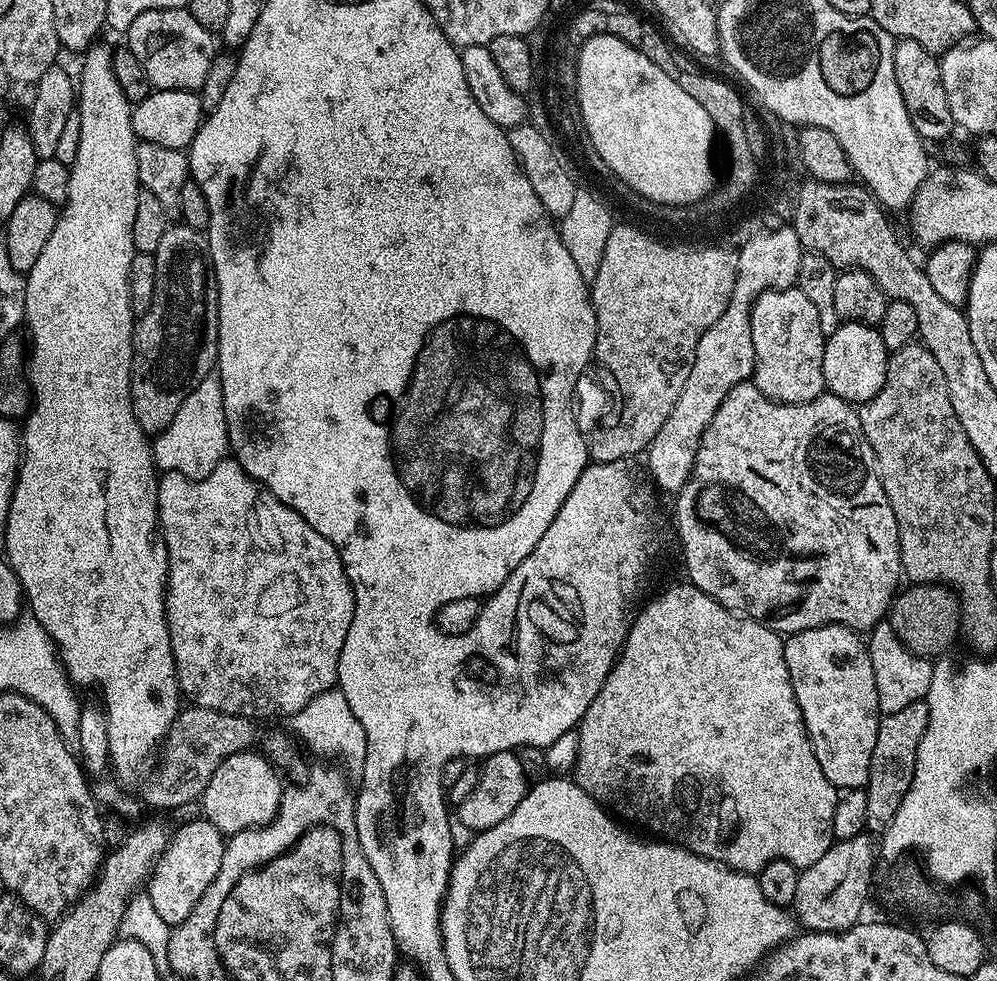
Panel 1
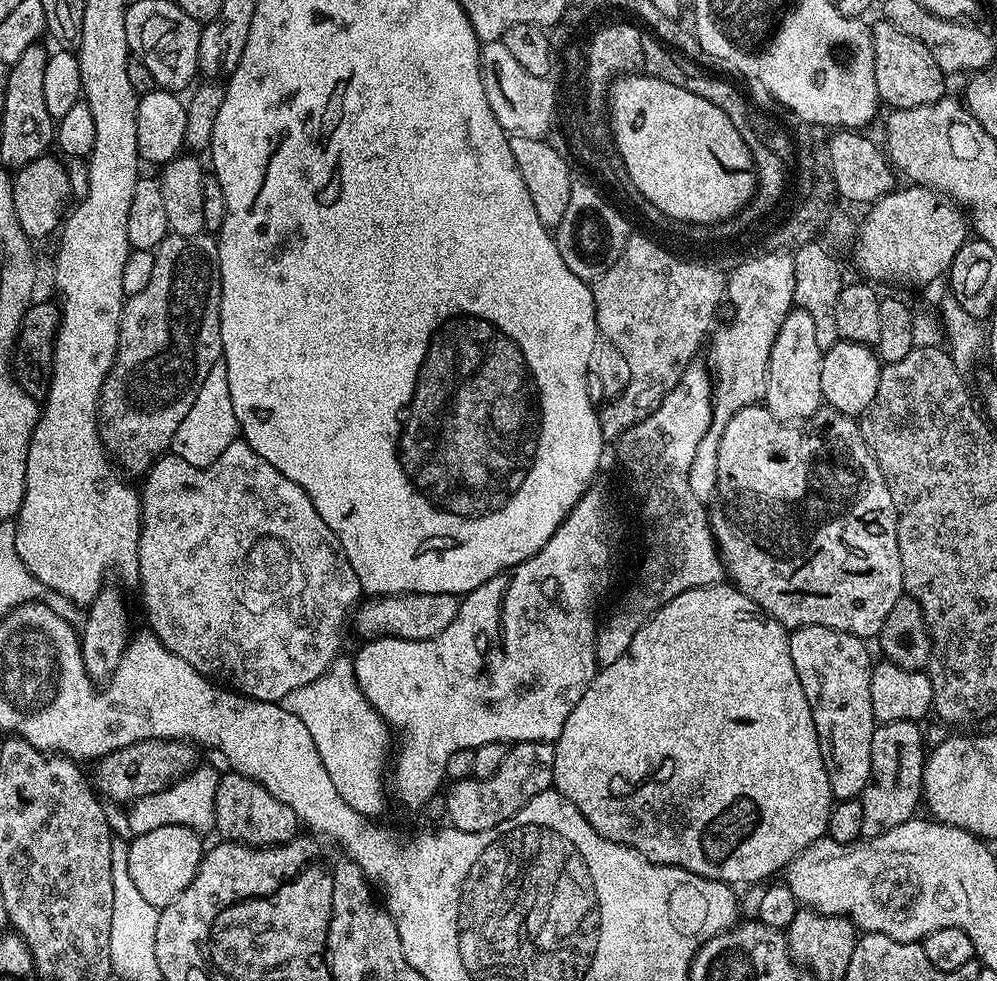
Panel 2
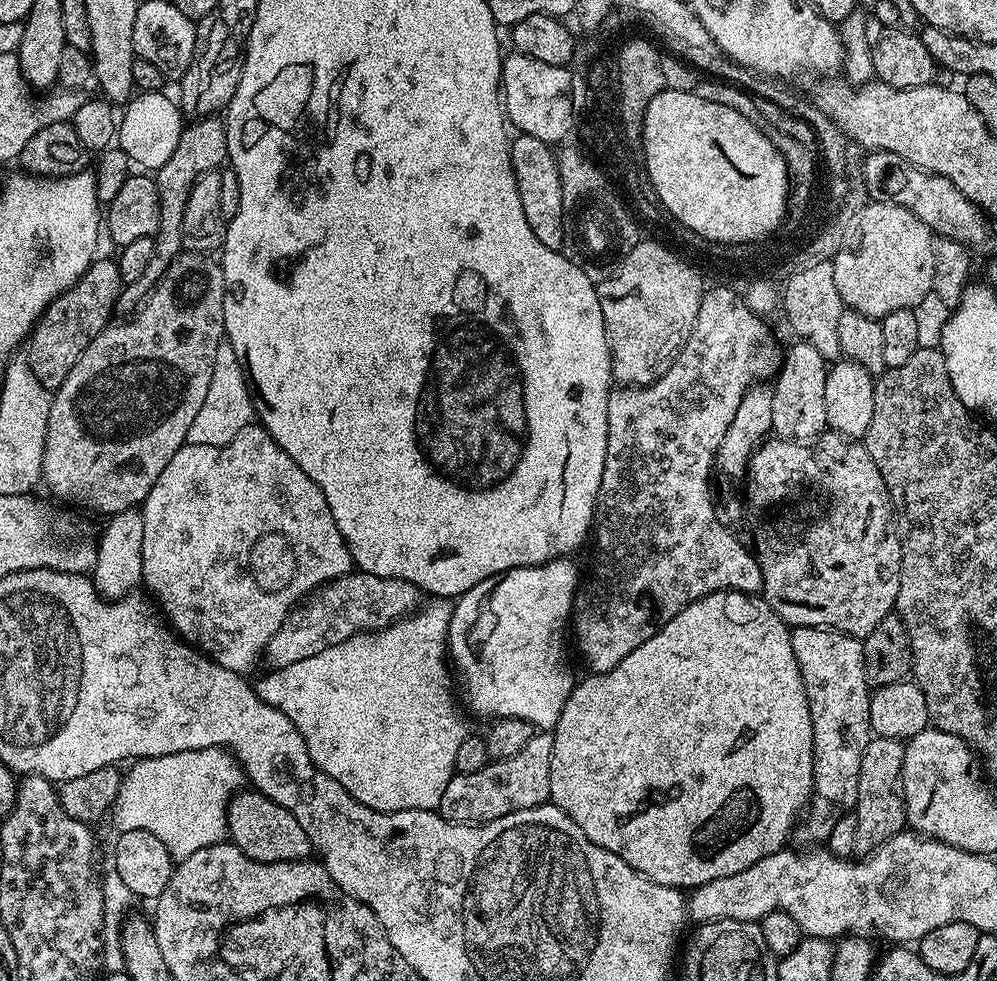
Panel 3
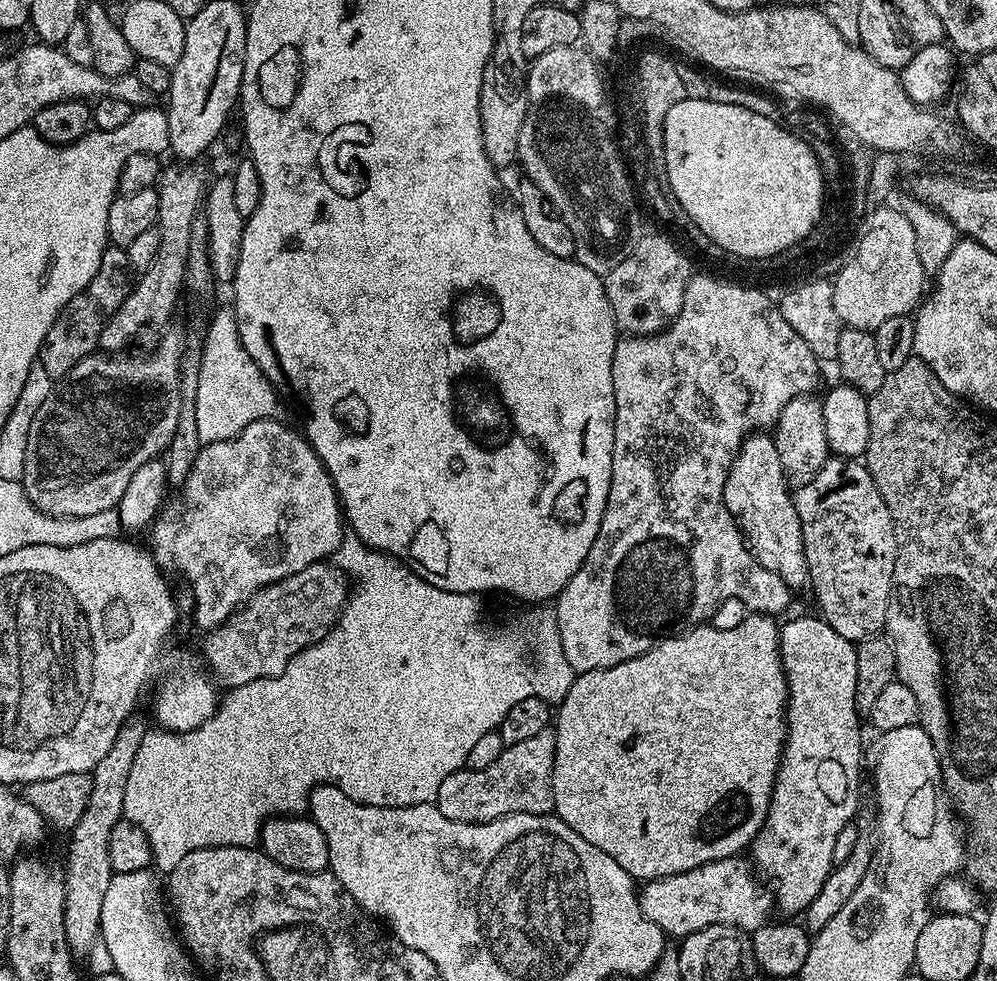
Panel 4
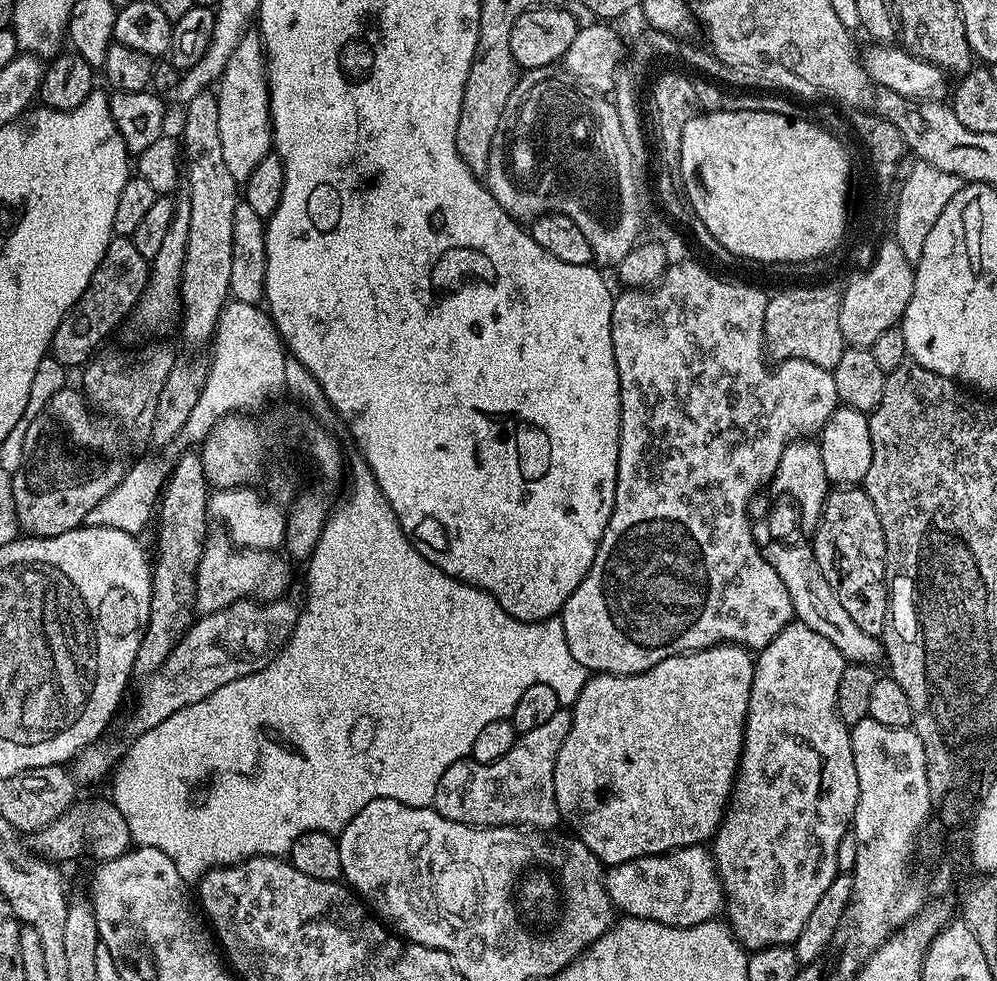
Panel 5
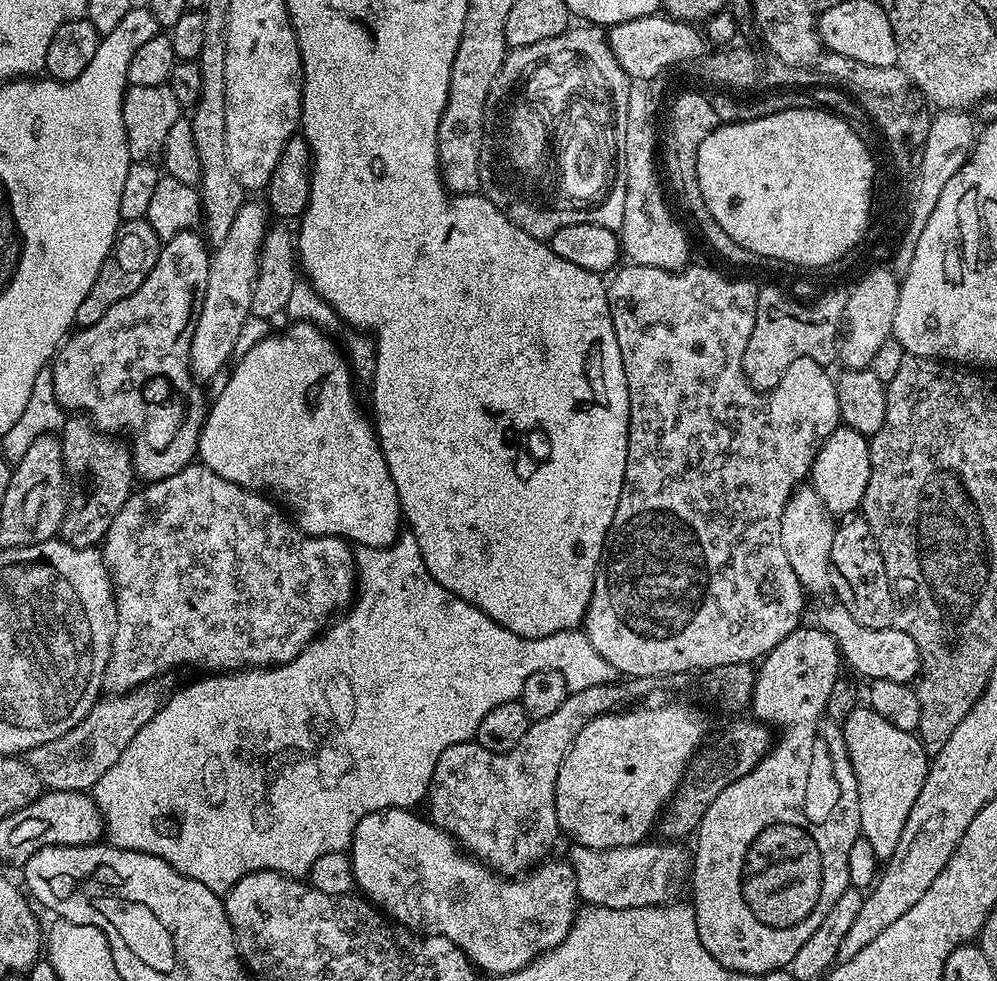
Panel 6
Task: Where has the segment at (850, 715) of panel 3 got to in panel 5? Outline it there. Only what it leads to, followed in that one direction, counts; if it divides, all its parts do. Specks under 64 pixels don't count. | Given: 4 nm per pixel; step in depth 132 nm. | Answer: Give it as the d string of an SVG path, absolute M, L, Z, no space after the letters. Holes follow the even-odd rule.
M793 622L786 625L766 647L759 649L755 661L748 718L744 723L744 749L740 755L740 771L736 774L736 786L732 789L732 799L728 801L728 811L710 841L712 859L716 861L716 872L720 875L720 884L726 897L727 923L731 927L732 935L748 950L795 945L798 934L802 934L802 926L806 926L806 918L810 918L814 906L818 906L822 894L826 894L830 882L834 882L838 875L838 842L842 842L842 838L850 831L854 810L858 806L858 774L852 757L850 728L836 713L838 686L842 682L842 670L846 663L844 656L838 654L838 649L826 638L822 638L822 634L810 630L810 626Z

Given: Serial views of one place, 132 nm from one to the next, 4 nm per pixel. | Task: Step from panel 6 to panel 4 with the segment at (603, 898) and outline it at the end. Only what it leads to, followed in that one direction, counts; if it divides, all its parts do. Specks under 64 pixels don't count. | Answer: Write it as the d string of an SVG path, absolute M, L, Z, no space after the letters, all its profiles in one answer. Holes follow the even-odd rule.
M731 856L718 862L706 862L706 866L686 870L686 874L647 881L638 892L642 914L669 937L683 938L715 924L732 924L751 934L769 923L770 914L774 912L773 893L764 892L755 875L747 859Z

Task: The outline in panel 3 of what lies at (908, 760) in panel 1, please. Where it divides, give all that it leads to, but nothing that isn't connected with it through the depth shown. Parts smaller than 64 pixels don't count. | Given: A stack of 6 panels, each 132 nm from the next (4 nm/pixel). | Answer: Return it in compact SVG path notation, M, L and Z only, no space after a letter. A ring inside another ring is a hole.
M873 735L862 754L862 770L858 770L858 798L854 809L858 822L856 824L854 853L857 857L869 856L878 846L882 846L891 836L897 836L906 828L906 810L904 809L904 791L902 790L902 762L904 761L904 744L894 738L882 738Z

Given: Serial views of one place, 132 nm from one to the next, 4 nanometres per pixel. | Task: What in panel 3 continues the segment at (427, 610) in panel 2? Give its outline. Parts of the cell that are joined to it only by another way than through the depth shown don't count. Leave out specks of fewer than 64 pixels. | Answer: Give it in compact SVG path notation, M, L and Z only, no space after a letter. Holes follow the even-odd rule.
M359 570L347 572L344 576L317 588L307 599L293 608L292 613L282 622L278 634L270 638L266 660L272 663L273 669L294 666L294 662L302 662L302 658L314 658L314 654L322 654L322 650L330 650L330 646L338 646L340 642L346 642L360 632L376 632L379 628L389 628L404 617L411 616L421 604L422 593L410 582L398 578L382 578Z

